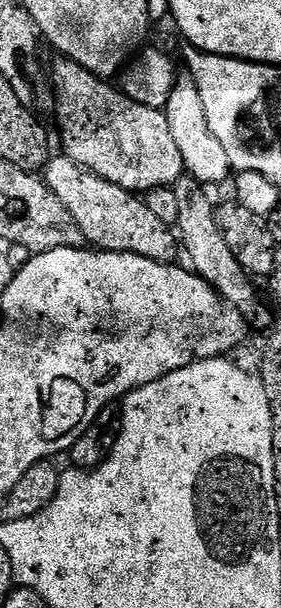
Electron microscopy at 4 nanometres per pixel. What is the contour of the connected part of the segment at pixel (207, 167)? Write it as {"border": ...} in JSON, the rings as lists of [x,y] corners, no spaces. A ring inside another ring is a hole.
{"border":[[[183,75],[178,78],[169,95],[165,112],[169,119],[169,131],[173,131],[173,139],[181,151],[184,170],[191,173],[204,186],[215,185],[227,176],[232,176],[233,170],[229,163],[229,155],[225,155],[225,147],[215,138],[209,129],[209,119],[205,119],[205,107],[201,104],[201,91],[197,91],[197,83],[191,76]]]}

